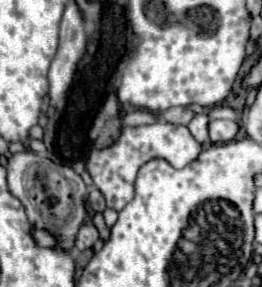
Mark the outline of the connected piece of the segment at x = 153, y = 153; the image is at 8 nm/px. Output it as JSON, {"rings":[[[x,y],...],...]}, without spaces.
{"rings":[[[157,122],[149,126],[123,126],[121,136],[107,148],[93,148],[87,158],[87,170],[93,178],[93,184],[103,194],[107,208],[121,212],[135,198],[135,176],[147,160],[167,160],[173,168],[185,168],[191,160],[199,156],[203,146],[191,136],[187,126]]]}

